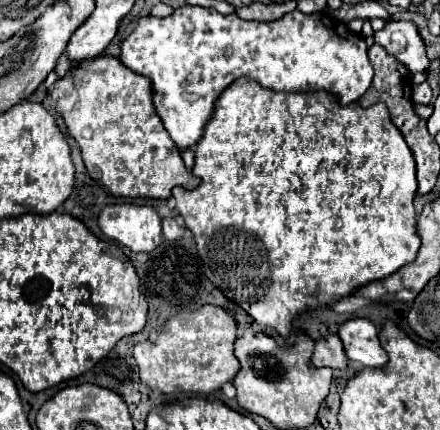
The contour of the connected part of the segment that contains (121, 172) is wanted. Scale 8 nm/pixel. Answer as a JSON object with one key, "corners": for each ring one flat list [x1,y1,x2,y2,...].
{"corners":[[100,55,74,65,50,88,50,105,58,115,62,115,68,125,68,133,80,145,90,177,102,181,114,197,170,199,172,189,178,185,184,189,196,189,200,185,198,177,184,167,180,149,174,145,160,117,154,113,154,105,150,101,150,81,130,73,130,69,126,69,116,57]]}

